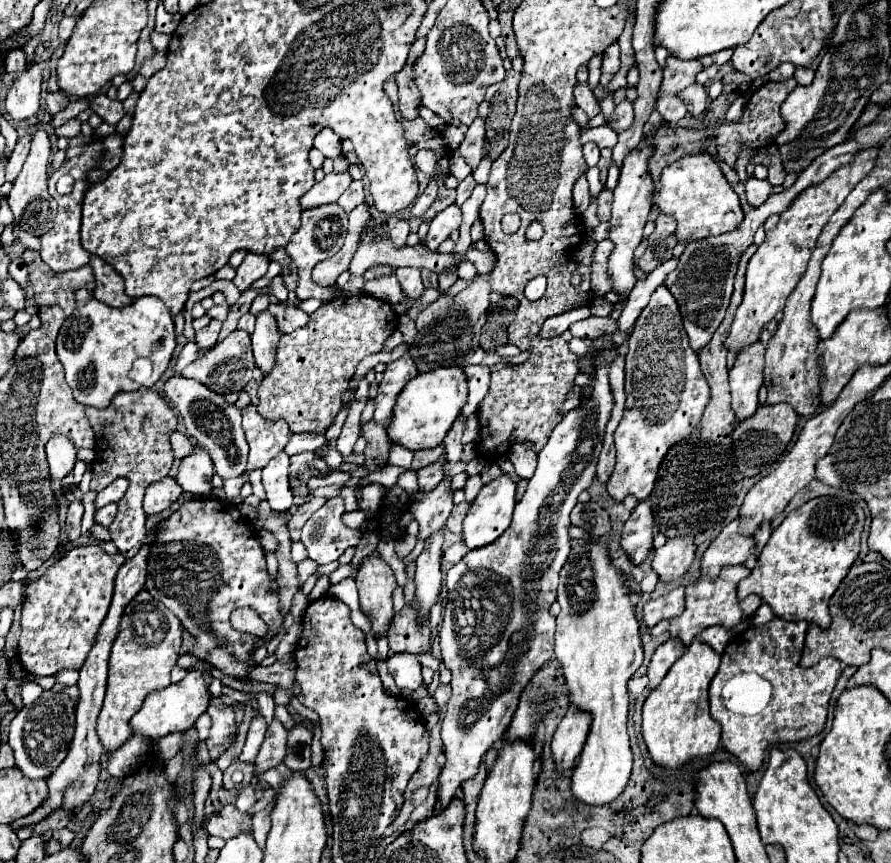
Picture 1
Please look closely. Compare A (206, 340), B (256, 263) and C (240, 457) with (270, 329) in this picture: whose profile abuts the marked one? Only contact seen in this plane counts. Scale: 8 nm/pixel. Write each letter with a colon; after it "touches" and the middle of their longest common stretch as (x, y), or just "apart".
A: apart
B: apart
C: apart

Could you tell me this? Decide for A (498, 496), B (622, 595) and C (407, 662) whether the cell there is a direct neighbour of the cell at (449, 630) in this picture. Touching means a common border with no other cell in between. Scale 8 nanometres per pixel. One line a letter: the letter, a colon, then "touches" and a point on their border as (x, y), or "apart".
A: touches (500, 535)
B: touches (560, 570)
C: apart

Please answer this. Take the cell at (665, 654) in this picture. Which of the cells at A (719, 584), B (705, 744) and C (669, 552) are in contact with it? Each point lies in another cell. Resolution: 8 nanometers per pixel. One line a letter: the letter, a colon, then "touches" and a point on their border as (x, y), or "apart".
A: touches (679, 640)
B: touches (670, 668)
C: apart

